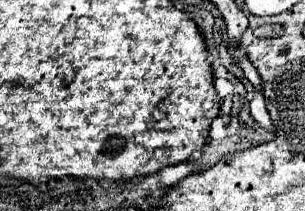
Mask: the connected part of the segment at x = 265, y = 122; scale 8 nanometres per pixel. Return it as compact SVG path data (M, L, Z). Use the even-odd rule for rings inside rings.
M255 93L253 101L251 101L251 115L261 129L273 131L273 123L271 123L271 117L269 117L267 109L265 109L265 99L263 99L261 93Z

